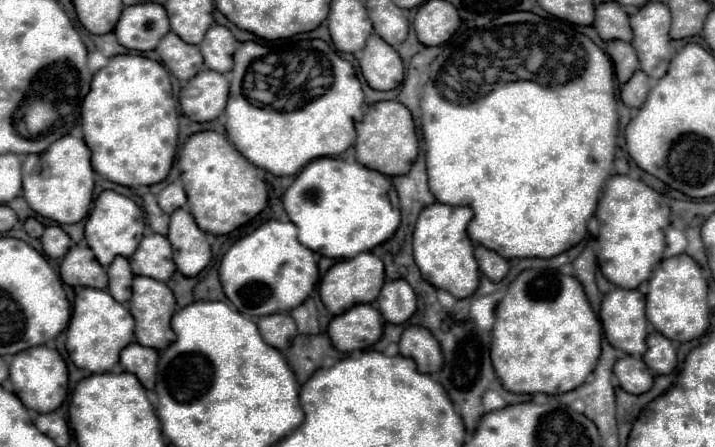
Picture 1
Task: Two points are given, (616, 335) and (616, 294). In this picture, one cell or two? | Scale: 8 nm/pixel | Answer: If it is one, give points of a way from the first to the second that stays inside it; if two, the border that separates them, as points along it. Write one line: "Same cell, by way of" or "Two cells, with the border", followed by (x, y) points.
Same cell, by way of (605, 315)

